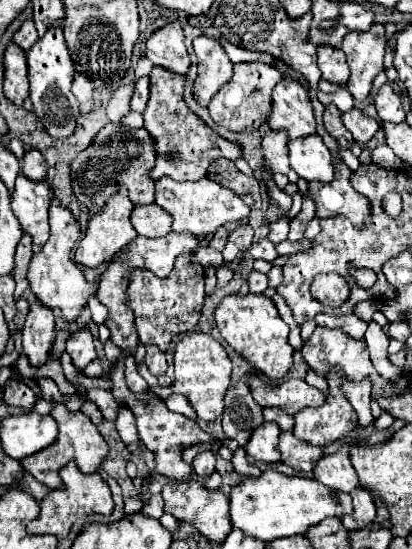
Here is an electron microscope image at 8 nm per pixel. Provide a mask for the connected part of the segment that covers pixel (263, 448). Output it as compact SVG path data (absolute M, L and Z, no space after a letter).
M265 422L259 428L253 430L247 446L245 446L245 454L249 454L253 460L261 460L261 462L279 462L281 454L279 454L279 426L275 426L273 422Z

